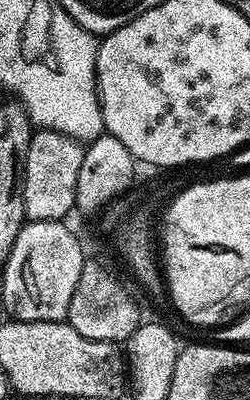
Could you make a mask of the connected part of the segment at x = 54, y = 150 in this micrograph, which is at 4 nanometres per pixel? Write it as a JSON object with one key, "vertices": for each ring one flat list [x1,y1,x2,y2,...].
{"vertices":[[38,131,31,134,30,148,22,165,22,200,26,210,27,220,30,221,62,221,67,217,69,211,75,210,76,201,76,177,80,173,83,146,75,139,67,135,60,135,54,132]]}

